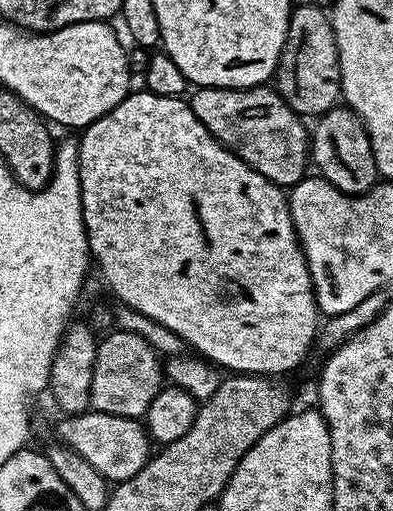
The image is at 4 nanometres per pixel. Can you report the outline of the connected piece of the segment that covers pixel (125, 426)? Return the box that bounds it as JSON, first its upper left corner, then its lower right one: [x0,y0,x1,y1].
[56,410,150,485]

